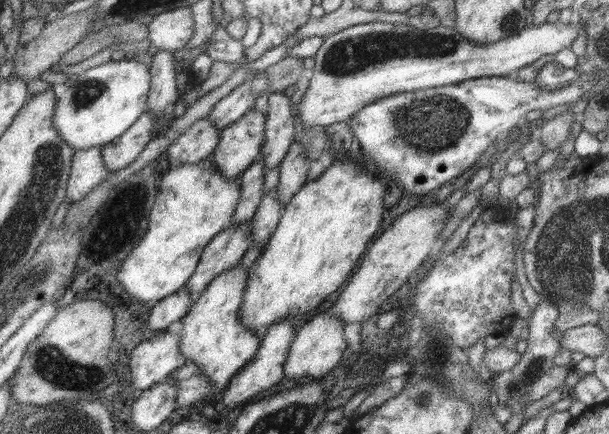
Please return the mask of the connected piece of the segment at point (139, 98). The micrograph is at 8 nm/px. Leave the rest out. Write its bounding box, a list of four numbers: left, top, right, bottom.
[52,59,150,150]

